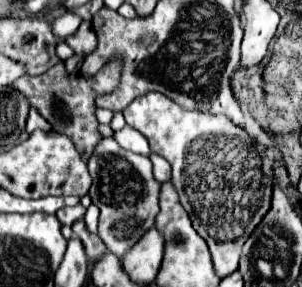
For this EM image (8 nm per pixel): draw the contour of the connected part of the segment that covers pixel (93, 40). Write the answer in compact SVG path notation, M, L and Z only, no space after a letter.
M83 22L83 24L77 28L75 34L71 34L71 36L65 38L65 42L67 42L67 44L75 50L75 54L79 54L79 56L91 54L91 52L95 50L95 46L97 46L97 36L95 36L95 32L93 32L93 28L91 28L91 22Z

